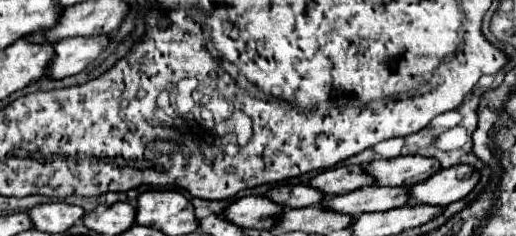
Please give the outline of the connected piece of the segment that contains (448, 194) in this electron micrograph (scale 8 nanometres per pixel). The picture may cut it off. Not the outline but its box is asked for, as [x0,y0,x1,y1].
[408,165,478,207]

